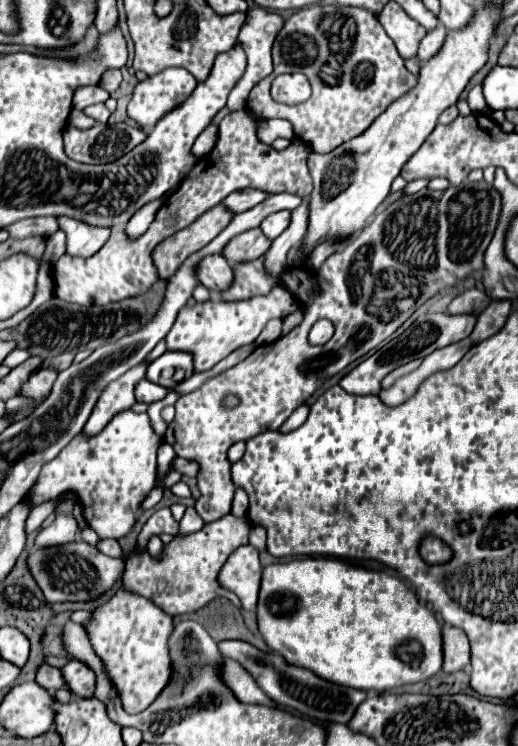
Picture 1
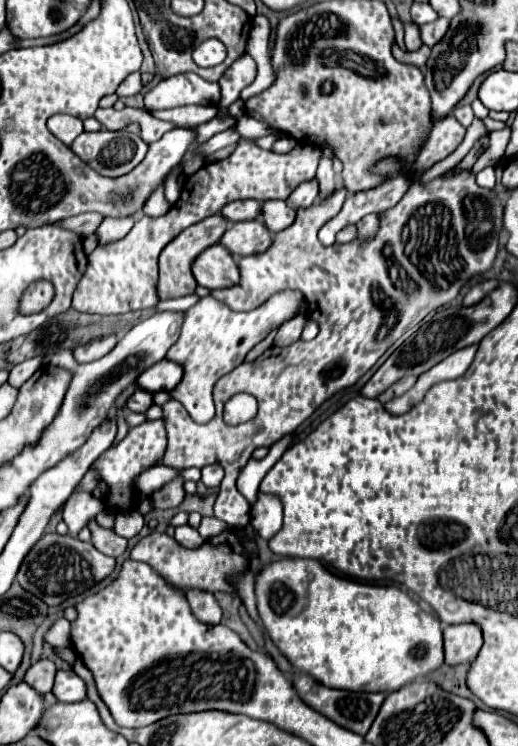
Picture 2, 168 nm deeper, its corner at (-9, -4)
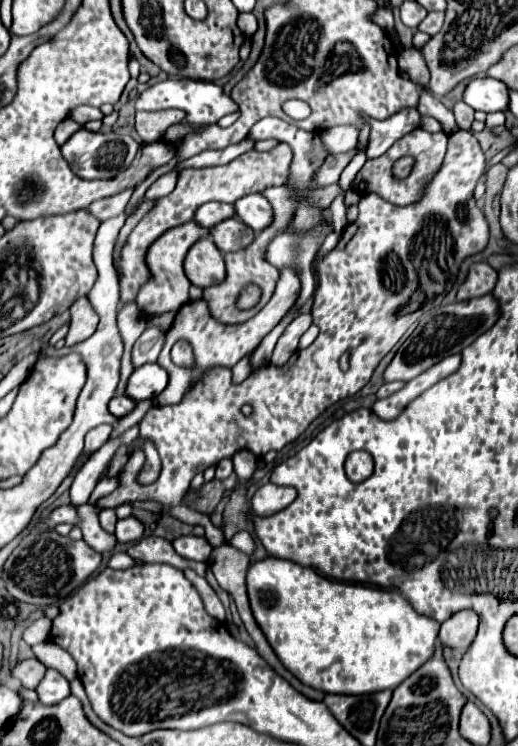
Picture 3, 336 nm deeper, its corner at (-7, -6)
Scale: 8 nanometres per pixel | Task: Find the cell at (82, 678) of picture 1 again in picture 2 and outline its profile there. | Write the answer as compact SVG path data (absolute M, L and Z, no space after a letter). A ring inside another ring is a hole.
M59 670L53 694L59 702L81 702L87 698L87 684L73 670Z

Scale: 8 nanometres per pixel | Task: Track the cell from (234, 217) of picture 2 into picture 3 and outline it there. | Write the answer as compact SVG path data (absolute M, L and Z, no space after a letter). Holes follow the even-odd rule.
M209 202L209 204L197 208L193 222L199 224L201 228L213 228L215 224L223 222L223 218L231 218L231 216L235 216L233 206L225 206L221 202Z

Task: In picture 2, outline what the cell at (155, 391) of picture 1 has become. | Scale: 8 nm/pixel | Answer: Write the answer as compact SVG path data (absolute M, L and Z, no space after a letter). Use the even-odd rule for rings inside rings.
M135 390L135 394L127 400L127 408L133 412L147 412L153 406L153 394L147 390Z

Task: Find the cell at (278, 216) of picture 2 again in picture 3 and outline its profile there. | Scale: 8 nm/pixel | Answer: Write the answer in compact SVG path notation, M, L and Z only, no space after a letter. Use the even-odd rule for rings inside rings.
M247 194L245 198L239 198L233 206L235 206L235 216L255 232L261 232L273 220L271 206L261 194Z

